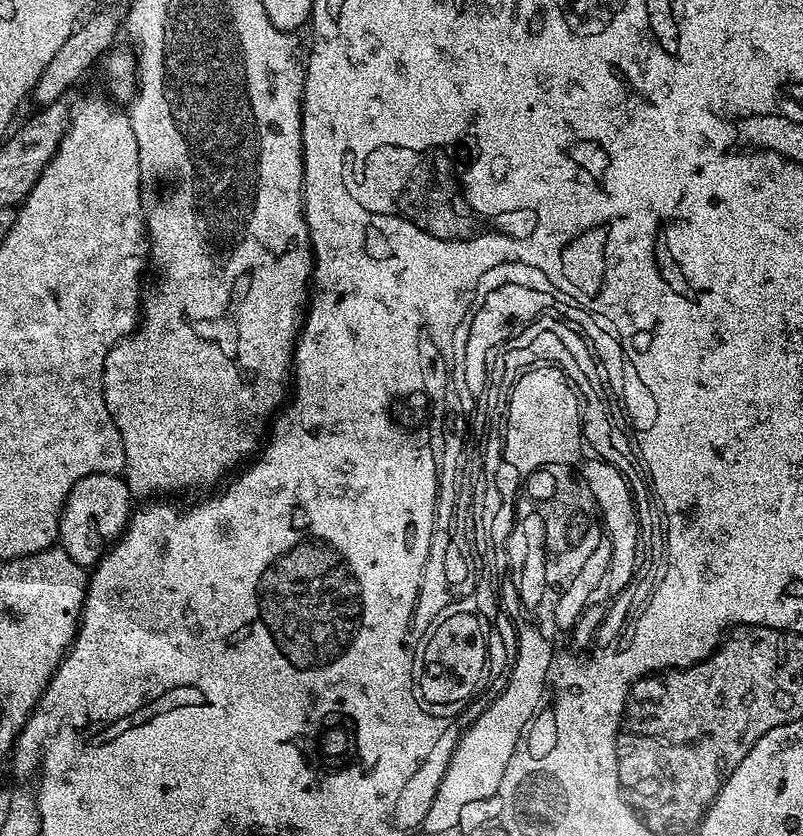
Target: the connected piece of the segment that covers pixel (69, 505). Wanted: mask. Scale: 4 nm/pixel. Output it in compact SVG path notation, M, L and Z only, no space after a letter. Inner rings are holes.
M92 474L79 479L71 488L60 513L59 547L84 569L95 567L127 527L131 520L132 503L128 483L119 475Z

